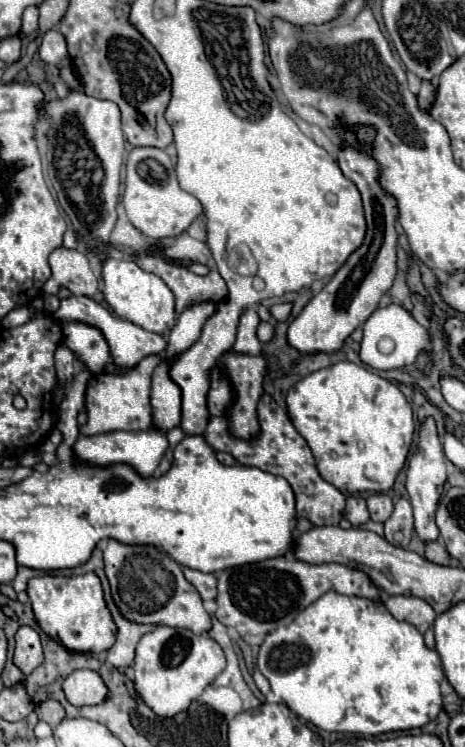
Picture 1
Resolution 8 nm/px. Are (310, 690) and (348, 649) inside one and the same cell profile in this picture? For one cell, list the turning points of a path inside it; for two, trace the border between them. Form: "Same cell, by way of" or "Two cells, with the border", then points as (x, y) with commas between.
Same cell, by way of (310, 689)

